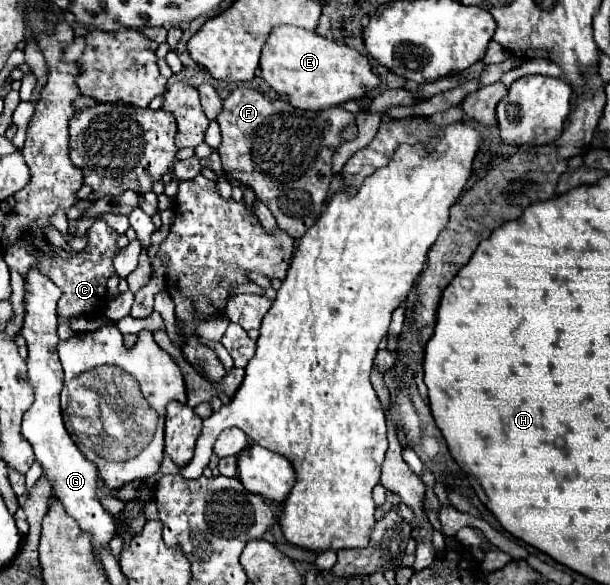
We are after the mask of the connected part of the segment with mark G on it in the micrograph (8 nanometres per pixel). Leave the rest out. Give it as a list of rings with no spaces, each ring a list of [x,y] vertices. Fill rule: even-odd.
[[[32,267],[26,273],[26,295],[24,295],[24,305],[26,305],[26,317],[24,317],[24,327],[22,335],[28,345],[28,377],[34,387],[36,399],[32,407],[24,413],[22,421],[22,435],[28,439],[28,443],[34,449],[36,461],[42,463],[44,473],[50,479],[52,491],[56,493],[58,501],[64,505],[66,513],[78,521],[82,531],[88,531],[92,535],[92,545],[98,551],[104,547],[112,535],[114,535],[114,519],[108,515],[108,511],[102,507],[102,503],[96,497],[96,481],[98,481],[98,469],[94,463],[90,463],[74,445],[70,439],[62,413],[60,413],[60,391],[62,391],[62,365],[58,359],[58,313],[56,313],[56,303],[62,295],[62,289],[56,287],[46,275],[38,271],[38,267]]]

